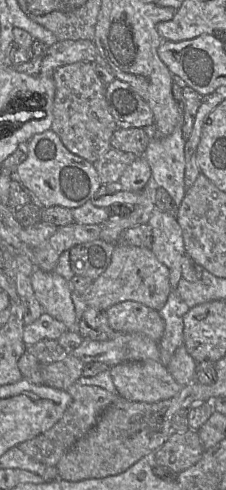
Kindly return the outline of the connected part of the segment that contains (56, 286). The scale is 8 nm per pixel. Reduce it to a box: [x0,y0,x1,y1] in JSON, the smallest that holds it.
[31,269,78,331]

